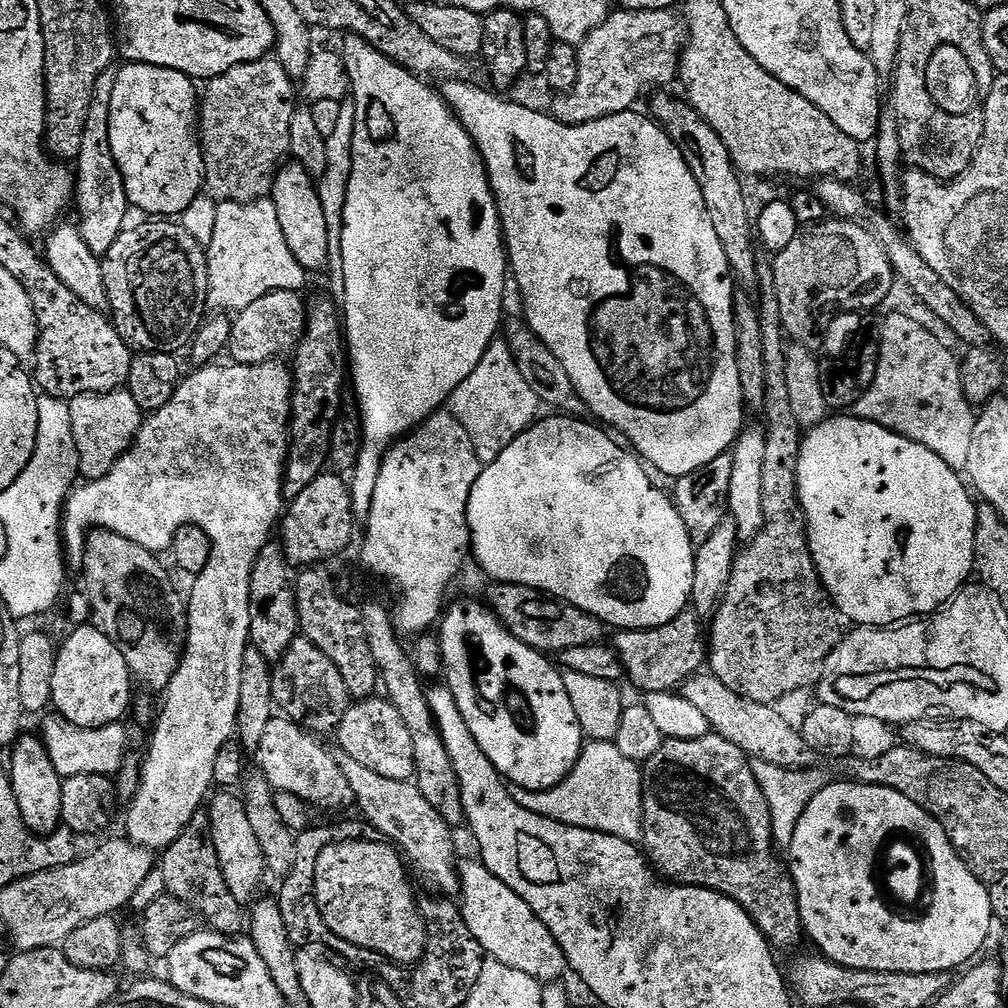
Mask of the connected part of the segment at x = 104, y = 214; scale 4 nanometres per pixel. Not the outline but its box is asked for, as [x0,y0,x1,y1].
[74,78,130,258]

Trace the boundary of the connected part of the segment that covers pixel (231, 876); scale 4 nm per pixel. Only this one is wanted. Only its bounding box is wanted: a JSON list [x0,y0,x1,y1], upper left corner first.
[207,791,266,906]

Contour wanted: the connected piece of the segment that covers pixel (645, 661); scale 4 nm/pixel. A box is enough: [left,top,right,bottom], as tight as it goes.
[618,619,710,694]

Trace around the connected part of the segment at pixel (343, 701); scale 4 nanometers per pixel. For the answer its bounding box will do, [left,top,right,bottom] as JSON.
[272,638,354,738]

